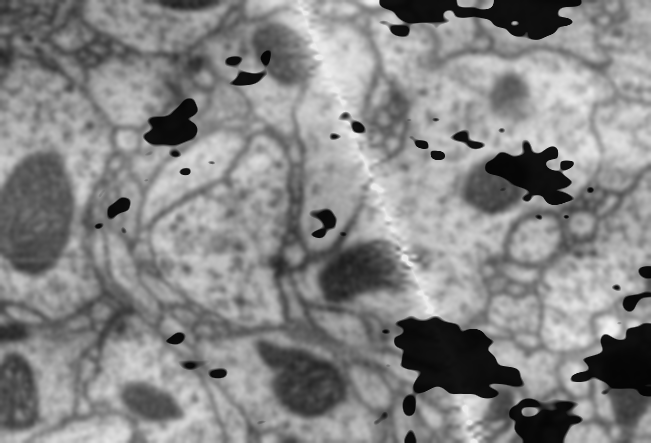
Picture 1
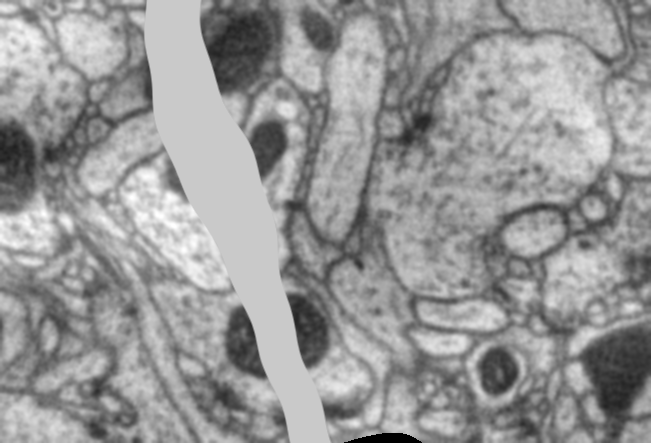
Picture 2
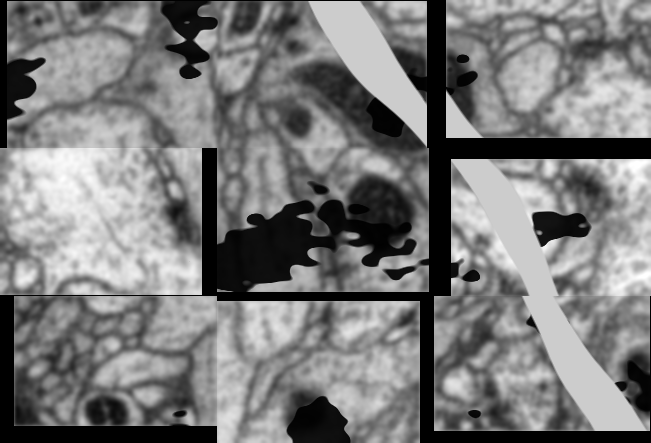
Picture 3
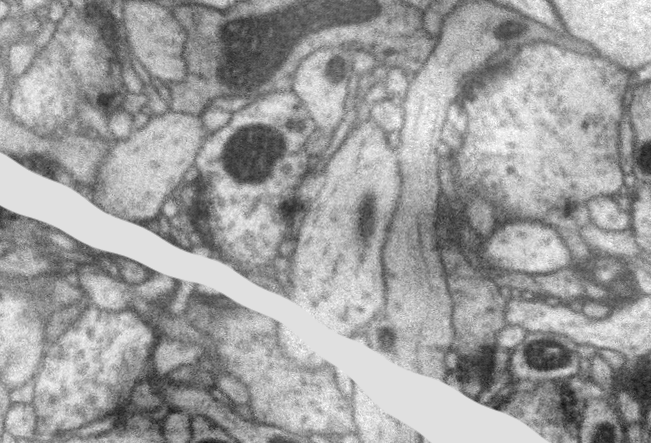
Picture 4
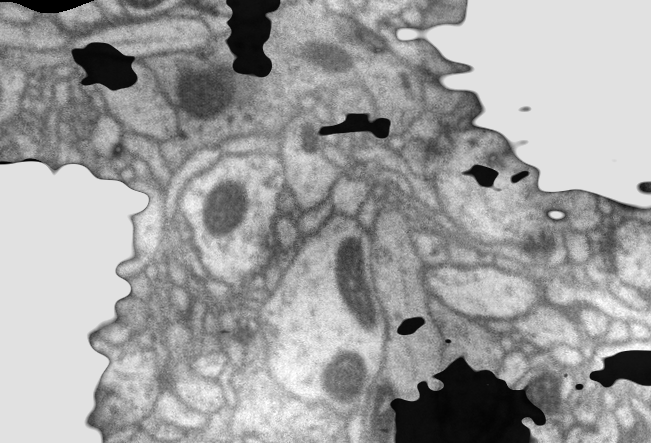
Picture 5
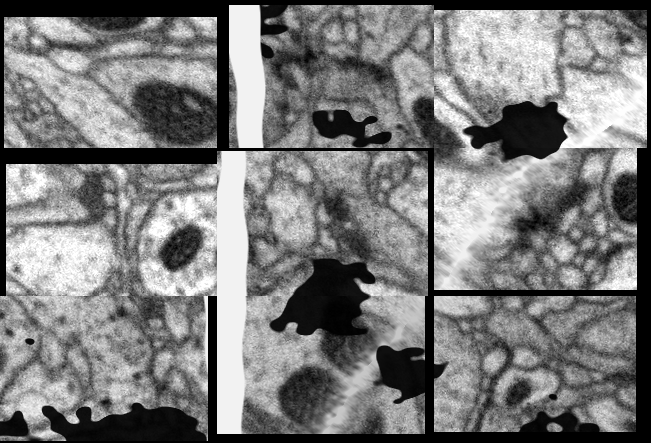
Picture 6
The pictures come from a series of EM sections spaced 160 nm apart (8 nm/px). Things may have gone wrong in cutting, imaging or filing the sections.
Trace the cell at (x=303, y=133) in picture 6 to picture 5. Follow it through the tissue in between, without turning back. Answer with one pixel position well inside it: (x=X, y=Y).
(x=264, y=143)

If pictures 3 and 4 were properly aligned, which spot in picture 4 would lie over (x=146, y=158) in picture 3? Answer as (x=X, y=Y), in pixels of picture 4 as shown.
(x=484, y=84)

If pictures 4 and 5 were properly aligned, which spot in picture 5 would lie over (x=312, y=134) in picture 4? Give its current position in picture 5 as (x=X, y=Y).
(x=291, y=187)

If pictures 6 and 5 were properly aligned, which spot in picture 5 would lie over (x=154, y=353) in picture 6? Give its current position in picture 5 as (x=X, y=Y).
(x=220, y=345)

